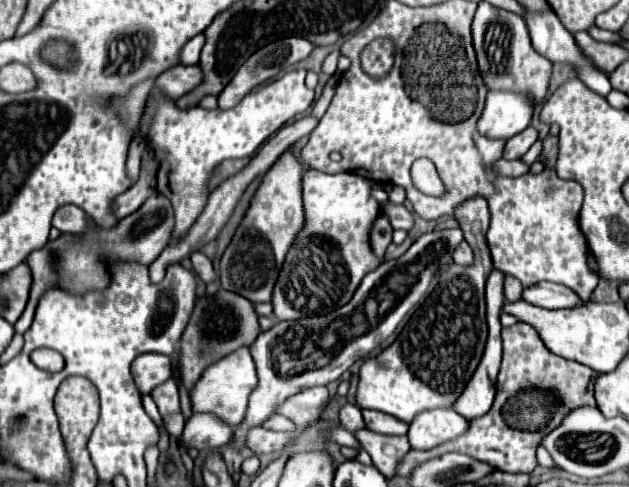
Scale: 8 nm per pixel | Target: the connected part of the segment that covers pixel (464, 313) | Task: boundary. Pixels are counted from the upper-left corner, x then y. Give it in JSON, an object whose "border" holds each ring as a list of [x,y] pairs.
{"border":[[[472,198],[458,206],[456,220],[460,222],[466,242],[474,250],[474,264],[468,268],[450,264],[442,270],[438,286],[412,314],[396,342],[362,364],[356,394],[360,408],[378,410],[410,424],[426,410],[452,408],[478,368],[488,336],[484,286],[494,270],[486,242],[486,230],[490,226],[486,200]]]}

